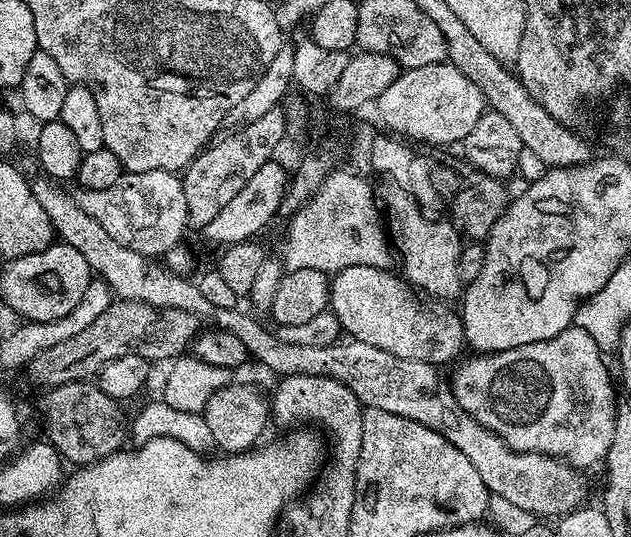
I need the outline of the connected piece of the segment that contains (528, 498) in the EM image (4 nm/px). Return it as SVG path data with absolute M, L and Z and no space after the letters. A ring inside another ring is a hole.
M39 177L31 181L31 188L52 222L55 235L83 254L91 271L109 283L117 299L144 301L157 308L187 310L188 313L196 314L200 320L211 319L213 327L236 335L244 344L247 355L251 359L256 358L276 373L276 376L332 377L348 386L363 407L385 410L436 430L452 446L467 455L493 497L500 497L510 505L536 515L536 518L563 518L585 503L586 486L581 477L583 475L576 468L557 457L512 450L498 435L480 426L456 402L449 383L441 380L439 369L435 365L418 362L416 359L399 358L359 340L340 340L326 347L284 344L278 340L273 329L268 330L252 318L249 311L246 313L243 311L245 309L239 307L213 307L210 302L205 301L204 294L200 293L195 281L188 281L181 273L173 272L149 257L121 246L114 238L109 237L108 230L100 222L84 213L72 194L70 196L60 189L63 187L47 177Z

